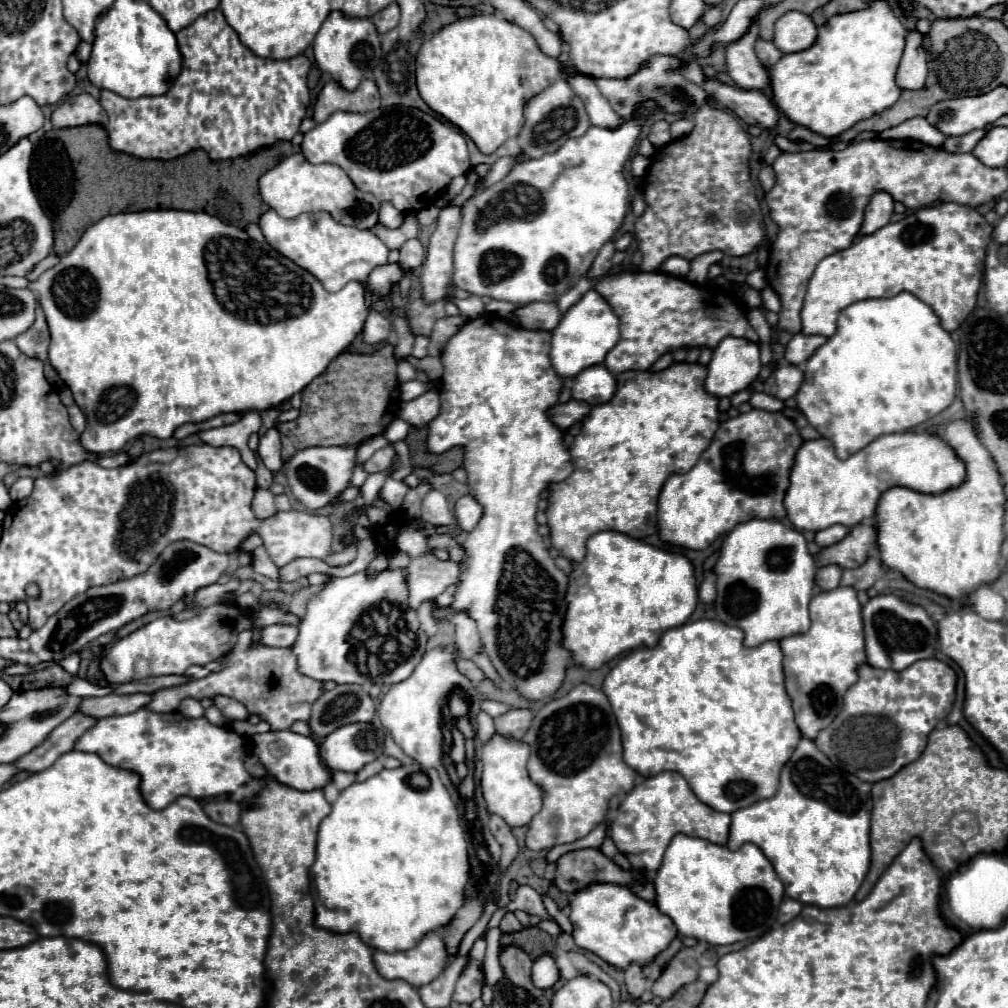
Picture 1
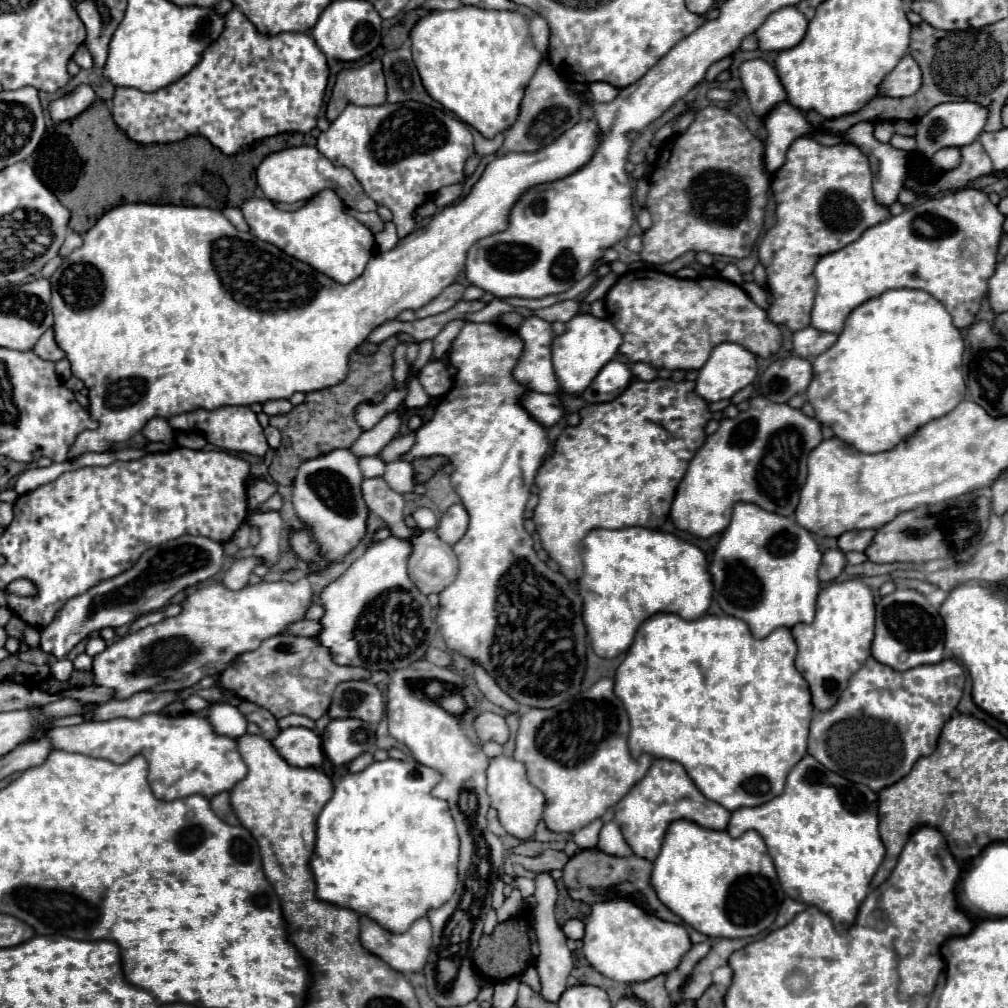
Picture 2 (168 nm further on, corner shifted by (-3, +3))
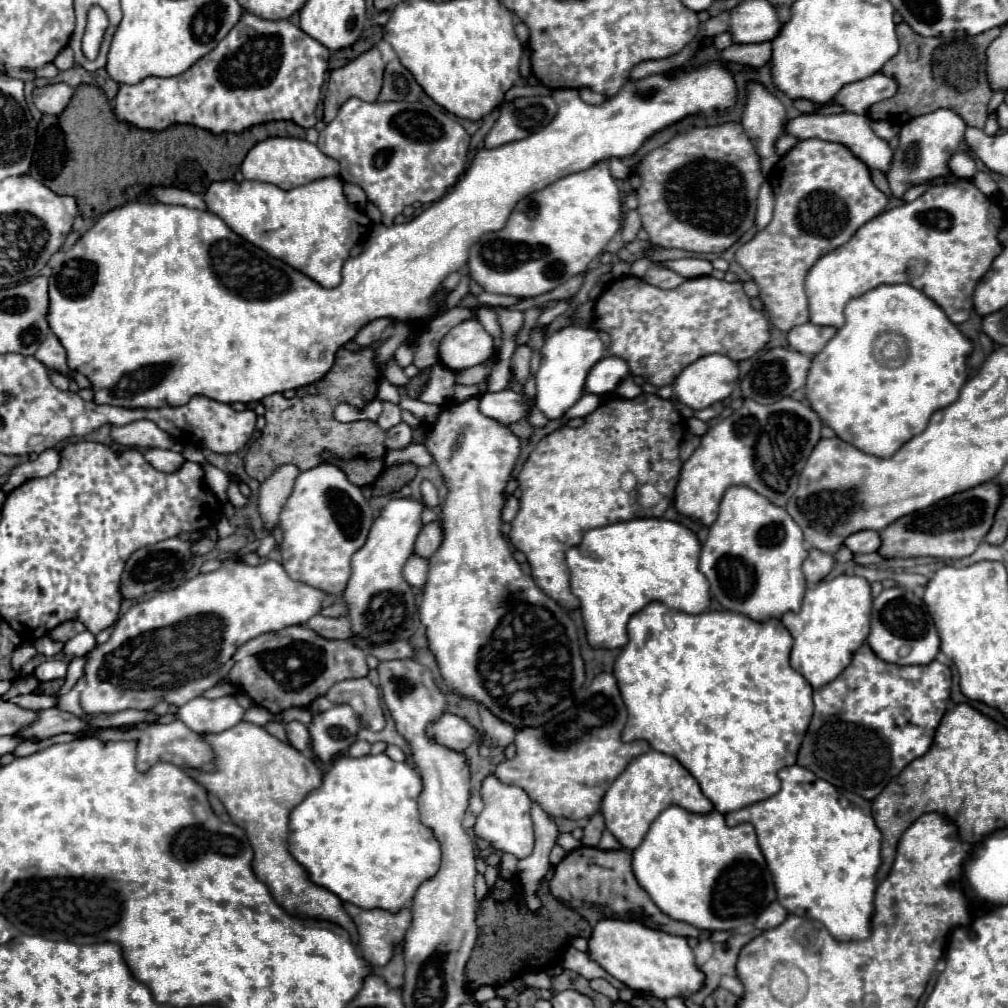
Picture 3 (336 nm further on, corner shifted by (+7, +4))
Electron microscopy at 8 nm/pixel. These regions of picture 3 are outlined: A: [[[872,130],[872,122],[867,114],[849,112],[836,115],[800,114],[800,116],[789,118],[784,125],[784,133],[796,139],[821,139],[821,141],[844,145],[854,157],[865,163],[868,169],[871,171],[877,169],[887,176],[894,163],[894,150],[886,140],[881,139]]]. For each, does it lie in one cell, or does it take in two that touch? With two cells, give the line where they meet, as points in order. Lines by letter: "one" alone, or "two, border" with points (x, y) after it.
A: one

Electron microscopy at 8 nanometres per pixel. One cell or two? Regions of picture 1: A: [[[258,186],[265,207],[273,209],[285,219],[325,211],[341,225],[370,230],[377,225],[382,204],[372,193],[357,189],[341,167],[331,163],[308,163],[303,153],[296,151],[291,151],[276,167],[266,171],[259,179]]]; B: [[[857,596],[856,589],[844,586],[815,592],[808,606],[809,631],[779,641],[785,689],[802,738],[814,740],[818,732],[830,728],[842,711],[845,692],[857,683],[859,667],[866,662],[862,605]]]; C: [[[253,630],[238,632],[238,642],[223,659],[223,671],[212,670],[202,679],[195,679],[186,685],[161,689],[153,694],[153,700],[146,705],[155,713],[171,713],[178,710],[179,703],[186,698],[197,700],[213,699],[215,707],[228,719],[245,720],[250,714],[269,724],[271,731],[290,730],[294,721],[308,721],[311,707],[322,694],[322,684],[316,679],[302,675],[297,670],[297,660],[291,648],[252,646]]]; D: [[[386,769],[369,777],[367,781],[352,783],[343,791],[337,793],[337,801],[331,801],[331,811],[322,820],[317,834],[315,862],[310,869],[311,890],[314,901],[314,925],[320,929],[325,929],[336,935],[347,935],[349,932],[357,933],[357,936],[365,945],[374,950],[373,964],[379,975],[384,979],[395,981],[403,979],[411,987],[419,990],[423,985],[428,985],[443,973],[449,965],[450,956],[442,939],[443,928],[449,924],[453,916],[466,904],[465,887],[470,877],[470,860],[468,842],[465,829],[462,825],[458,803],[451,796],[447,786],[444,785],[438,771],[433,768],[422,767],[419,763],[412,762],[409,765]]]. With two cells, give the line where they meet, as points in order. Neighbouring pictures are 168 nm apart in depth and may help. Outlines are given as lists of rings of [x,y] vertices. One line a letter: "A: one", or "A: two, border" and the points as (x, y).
A: one
B: one
C: two, border (210, 698), (215, 694), (234, 698), (249, 714)
D: two, border (440, 931), (430, 931), (407, 950), (374, 950)

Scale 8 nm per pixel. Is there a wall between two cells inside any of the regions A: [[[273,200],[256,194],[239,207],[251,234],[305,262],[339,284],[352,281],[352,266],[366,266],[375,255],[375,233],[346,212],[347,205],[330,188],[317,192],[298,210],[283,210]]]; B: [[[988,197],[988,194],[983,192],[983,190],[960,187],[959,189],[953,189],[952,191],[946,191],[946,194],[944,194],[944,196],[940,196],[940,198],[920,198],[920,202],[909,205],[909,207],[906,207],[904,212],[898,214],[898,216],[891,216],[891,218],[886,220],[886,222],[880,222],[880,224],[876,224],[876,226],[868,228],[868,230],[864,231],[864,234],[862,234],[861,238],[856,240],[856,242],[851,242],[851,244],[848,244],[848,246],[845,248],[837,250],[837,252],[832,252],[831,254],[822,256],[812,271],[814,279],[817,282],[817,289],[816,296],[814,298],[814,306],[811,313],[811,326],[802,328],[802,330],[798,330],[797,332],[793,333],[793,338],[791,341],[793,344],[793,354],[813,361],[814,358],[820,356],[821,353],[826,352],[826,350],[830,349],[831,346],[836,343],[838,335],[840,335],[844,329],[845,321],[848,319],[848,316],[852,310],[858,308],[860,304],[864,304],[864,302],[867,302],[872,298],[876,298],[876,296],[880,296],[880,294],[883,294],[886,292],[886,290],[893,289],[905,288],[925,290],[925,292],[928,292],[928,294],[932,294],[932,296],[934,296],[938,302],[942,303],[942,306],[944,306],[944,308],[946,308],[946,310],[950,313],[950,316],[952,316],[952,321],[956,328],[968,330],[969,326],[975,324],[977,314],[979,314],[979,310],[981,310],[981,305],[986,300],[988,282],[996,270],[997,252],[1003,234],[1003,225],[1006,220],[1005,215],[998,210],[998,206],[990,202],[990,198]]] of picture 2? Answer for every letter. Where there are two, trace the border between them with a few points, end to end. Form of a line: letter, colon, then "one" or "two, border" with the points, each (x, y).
A: one
B: two, border (811, 325), (817, 329), (829, 331), (837, 335)

